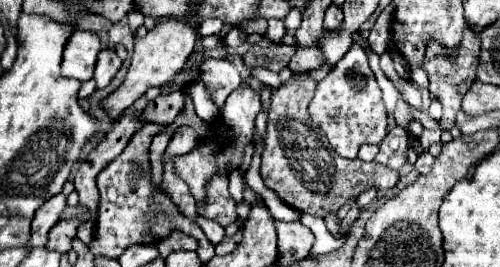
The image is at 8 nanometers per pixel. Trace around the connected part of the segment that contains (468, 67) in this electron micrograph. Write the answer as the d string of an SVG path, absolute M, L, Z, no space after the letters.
M466 25L464 29L464 35L462 35L462 41L460 45L452 51L448 51L448 47L442 47L436 39L430 39L426 43L426 53L424 53L424 61L422 61L422 67L428 75L428 89L434 97L438 97L442 101L442 107L444 107L444 113L442 113L442 119L440 119L440 125L442 129L450 129L454 127L454 121L456 121L456 113L460 111L460 101L462 101L462 95L464 91L468 91L468 87L472 85L472 81L476 81L476 63L478 63L478 53L480 53L480 41L478 41L478 35L474 31L474 27Z

